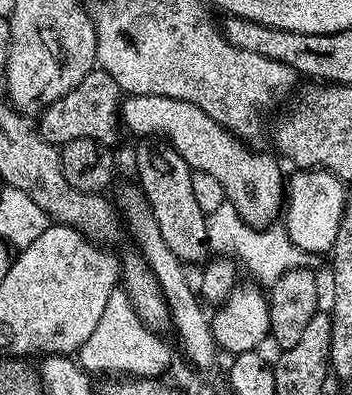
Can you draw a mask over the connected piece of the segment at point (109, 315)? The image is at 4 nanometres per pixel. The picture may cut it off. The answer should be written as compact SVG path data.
M118 289L111 293L111 297L107 297L107 306L103 308L103 317L99 317L99 325L95 325L95 333L91 333L91 337L87 337L87 341L81 347L79 352L79 362L82 367L85 368L86 372L94 373L93 371L109 371L105 373L124 373L129 377L149 377L154 373L161 373L157 371L165 371L169 367L169 351L165 348L165 343L160 339L160 334L154 333L150 328L146 327L145 322L139 318L139 316L135 313L135 309L131 305L131 301L129 300L129 294L126 293L123 289Z

